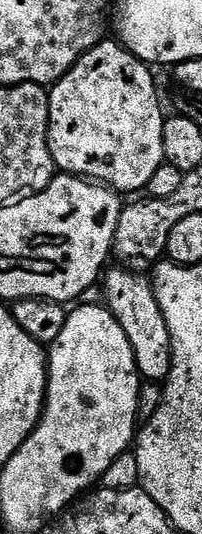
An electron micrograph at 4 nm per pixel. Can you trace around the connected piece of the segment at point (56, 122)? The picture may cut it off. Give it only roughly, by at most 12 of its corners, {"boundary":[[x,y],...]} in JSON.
{"boundary":[[107,38],[49,89],[59,173],[119,194],[162,172],[149,67]]}

